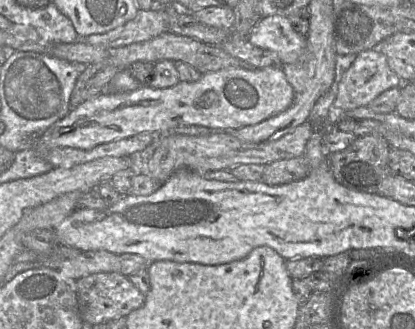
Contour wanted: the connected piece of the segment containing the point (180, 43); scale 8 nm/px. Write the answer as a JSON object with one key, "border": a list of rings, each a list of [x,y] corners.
{"border":[[[168,31],[148,41],[132,43],[127,46],[109,49],[109,54],[107,56],[107,63],[110,63],[111,65],[120,69],[127,69],[134,62],[138,61],[155,64],[161,60],[184,62],[196,69],[201,74],[215,72],[230,67],[259,69],[251,66],[243,60],[231,56],[220,46],[205,44],[200,41],[177,35]]]}

